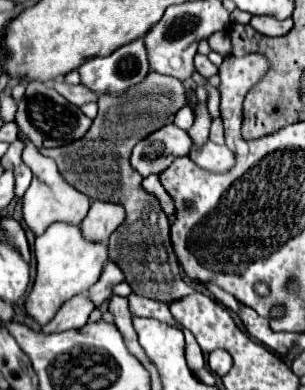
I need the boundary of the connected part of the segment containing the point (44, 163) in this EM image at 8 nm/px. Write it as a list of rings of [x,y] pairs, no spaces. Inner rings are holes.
[[[22,138],[22,142],[26,144],[24,164],[30,166],[30,170],[34,174],[30,188],[26,190],[26,194],[22,198],[22,202],[24,202],[22,212],[24,212],[26,224],[34,230],[36,236],[40,236],[50,224],[54,224],[58,220],[64,220],[64,222],[70,222],[70,224],[80,224],[86,218],[92,200],[84,192],[80,192],[74,186],[70,186],[68,182],[64,182],[64,178],[58,172],[56,162],[52,158],[46,158],[46,156],[38,154],[38,150],[26,138]]]

